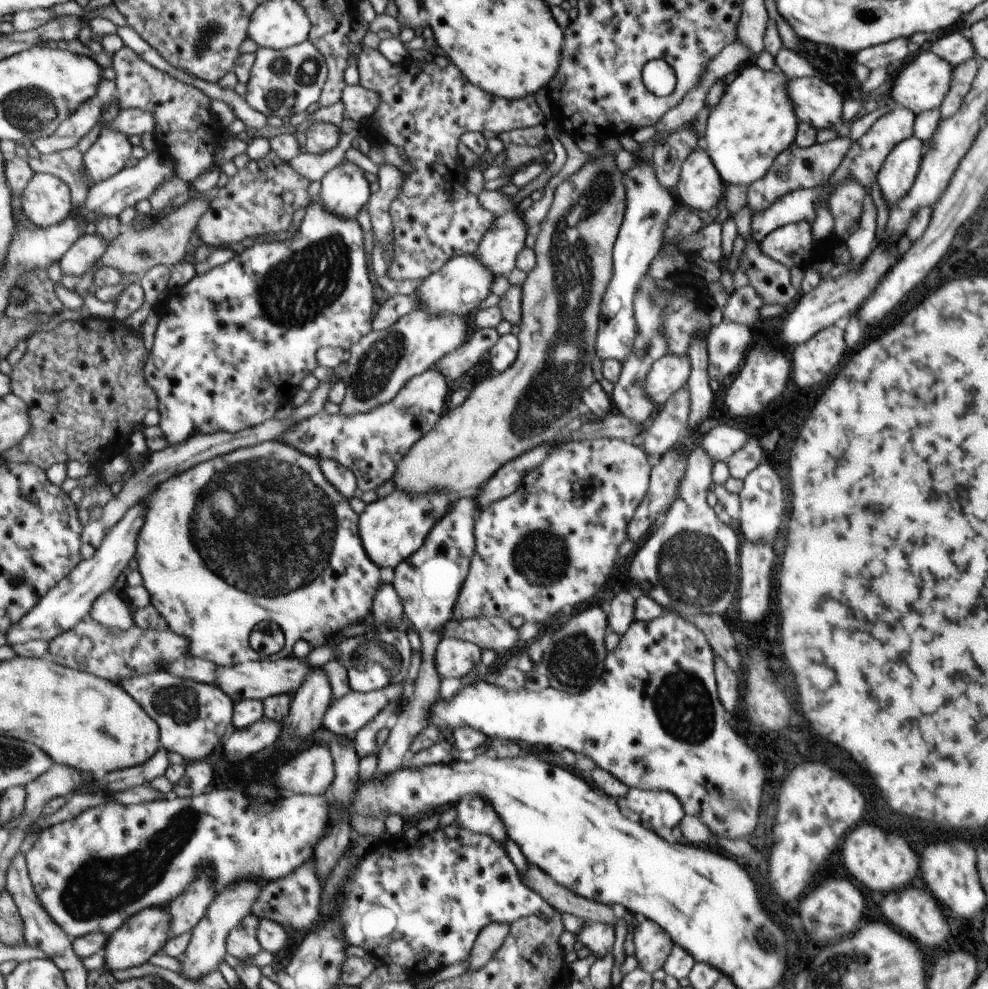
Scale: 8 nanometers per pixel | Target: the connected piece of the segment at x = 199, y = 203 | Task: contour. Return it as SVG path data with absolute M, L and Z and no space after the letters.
M193 198L180 208L173 209L172 213L156 221L154 226L138 232L134 228L128 228L111 244L108 252L96 263L81 279L76 287L76 292L84 298L94 292L96 288L96 272L104 267L112 267L121 270L124 274L138 274L145 277L153 268L166 265L173 267L179 262L183 262L189 252L190 242L199 228L199 222L210 210L211 202L202 198Z

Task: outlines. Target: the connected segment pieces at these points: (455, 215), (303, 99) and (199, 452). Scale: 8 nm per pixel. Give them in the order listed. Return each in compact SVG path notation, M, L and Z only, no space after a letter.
M362 46L362 51L357 55L357 65L359 84L379 92L381 100L368 124L363 125L363 135L376 135L384 142L399 146L407 154L408 163L416 168L415 172L405 176L402 188L389 208L393 224L393 260L388 272L393 280L420 280L438 272L456 257L474 255L483 236L495 222L496 216L486 210L478 197L468 192L464 186L467 168L457 151L461 136L469 132L482 133L486 129L486 132L494 132L502 137L516 129L545 124L544 114L534 95L518 100L492 96L472 84L452 62L446 68L441 68L434 62L405 68L403 64L392 64L378 49Z
M311 40L287 49L260 47L248 83L247 100L268 116L288 118L294 114L306 113L316 102L320 104L330 73L325 54Z
M322 382L317 390L315 390L311 398L301 407L295 408L294 414L287 420L272 419L267 423L254 427L251 429L243 430L239 433L219 432L216 434L197 433L188 442L182 444L170 445L167 449L149 453L147 465L139 470L138 475L134 475L126 484L123 489L104 507L104 514L99 519L91 519L91 523L86 526L86 531L83 536L83 558L91 559L96 556L100 547L104 544L107 534L127 515L127 512L136 505L144 503L147 498L157 490L157 488L174 478L176 475L185 473L191 468L197 467L203 462L215 459L219 456L225 456L233 453L234 451L256 447L268 441L283 440L283 434L290 430L290 427L298 424L301 420L312 418L326 408L328 400L330 400L331 390L337 383L324 383Z

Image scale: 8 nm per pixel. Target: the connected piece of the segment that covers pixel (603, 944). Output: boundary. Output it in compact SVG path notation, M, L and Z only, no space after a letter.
M585 921L576 935L577 940L594 952L597 958L602 958L614 950L615 928L612 925Z

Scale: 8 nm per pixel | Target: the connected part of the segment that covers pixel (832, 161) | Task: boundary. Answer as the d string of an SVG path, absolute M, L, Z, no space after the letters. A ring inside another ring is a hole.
M836 137L824 143L814 143L812 146L800 148L798 145L779 154L772 163L770 170L756 182L748 187L747 205L751 208L753 216L767 209L787 192L796 189L811 189L826 184L836 168L839 167L844 155L853 142L849 137Z

